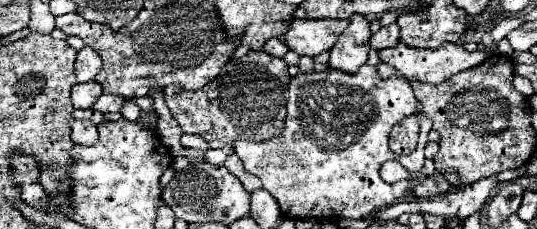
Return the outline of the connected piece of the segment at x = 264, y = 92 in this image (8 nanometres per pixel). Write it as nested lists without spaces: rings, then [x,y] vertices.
[[[250,50],[246,56],[230,60],[222,68],[222,72],[210,84],[206,84],[206,88],[202,88],[202,90],[186,92],[184,88],[178,88],[178,84],[166,86],[166,104],[184,134],[202,136],[212,148],[224,148],[224,144],[232,144],[234,140],[260,142],[260,140],[278,136],[284,128],[288,82],[290,82],[288,64],[282,58],[274,58],[274,56],[266,54],[264,50]]]

